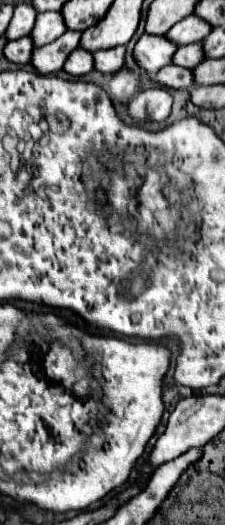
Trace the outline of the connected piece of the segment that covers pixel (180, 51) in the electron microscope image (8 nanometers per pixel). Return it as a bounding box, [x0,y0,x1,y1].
[173,44,205,68]

